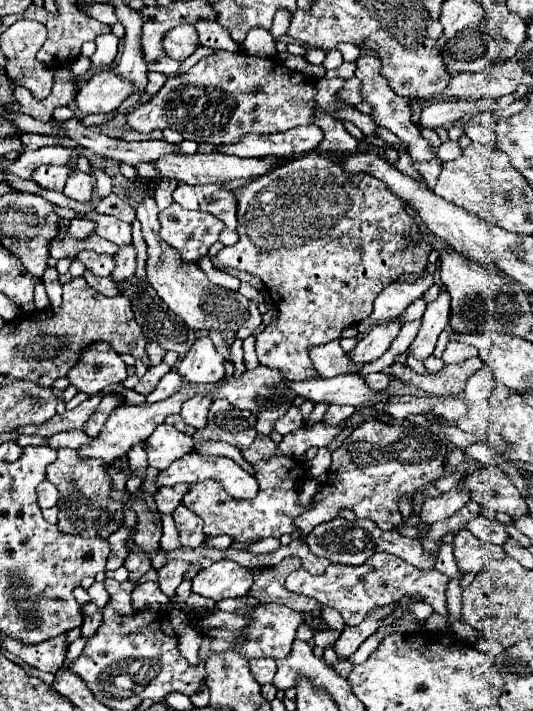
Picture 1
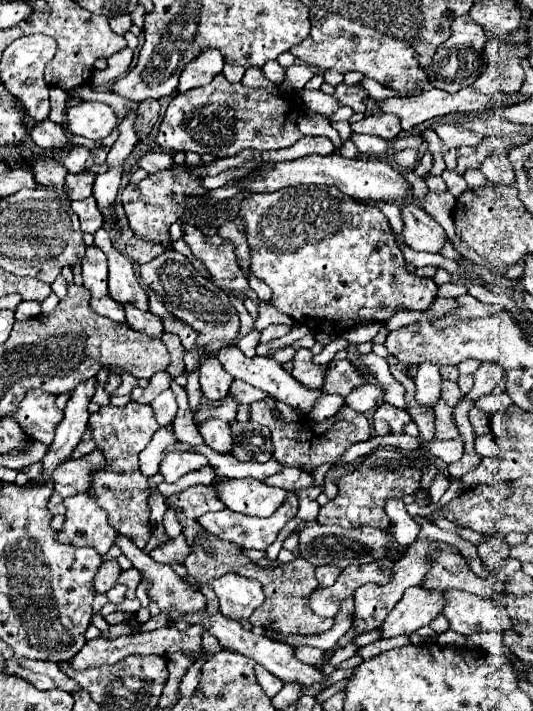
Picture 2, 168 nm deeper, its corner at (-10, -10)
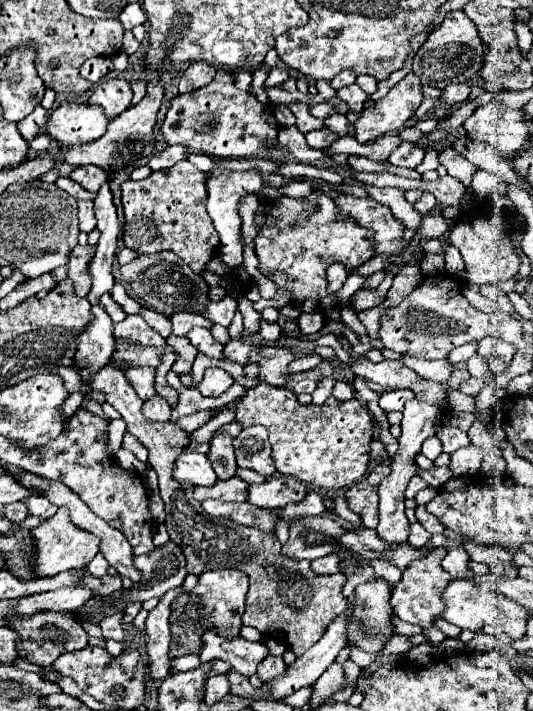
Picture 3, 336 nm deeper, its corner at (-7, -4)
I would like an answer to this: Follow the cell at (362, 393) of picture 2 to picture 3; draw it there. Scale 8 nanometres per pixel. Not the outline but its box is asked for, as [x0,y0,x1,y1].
[333,381,355,401]

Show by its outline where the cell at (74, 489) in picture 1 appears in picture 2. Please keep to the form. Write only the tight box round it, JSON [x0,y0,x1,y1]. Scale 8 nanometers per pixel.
[58,491,116,555]

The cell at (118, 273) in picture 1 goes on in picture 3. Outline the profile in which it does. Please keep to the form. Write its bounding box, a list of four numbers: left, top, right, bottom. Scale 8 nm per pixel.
[113,315,165,347]

